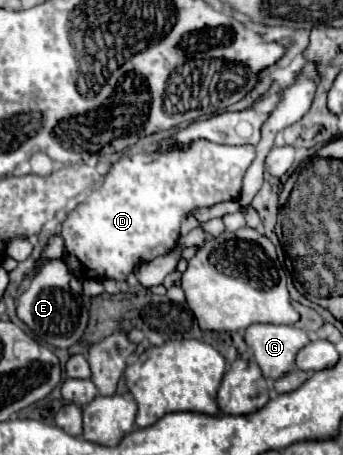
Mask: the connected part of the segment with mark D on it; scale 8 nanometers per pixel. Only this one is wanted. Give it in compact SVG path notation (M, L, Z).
M196 141L188 149L168 153L146 151L122 157L118 163L112 165L102 187L96 193L92 193L84 203L76 205L76 209L66 217L62 225L62 239L66 245L62 261L80 279L126 281L126 277L134 273L142 263L166 255L176 247L180 237L178 235L180 221L192 209L210 207L226 199L238 199L242 177L250 167L250 163L254 161L254 157L256 153L252 145L228 147L210 141Z

